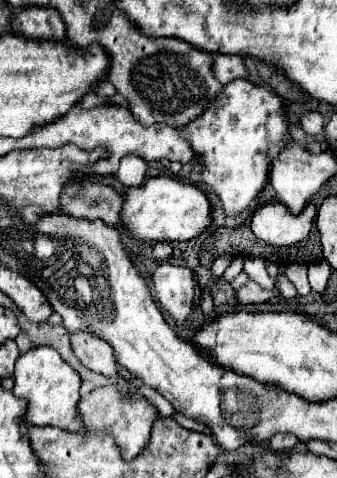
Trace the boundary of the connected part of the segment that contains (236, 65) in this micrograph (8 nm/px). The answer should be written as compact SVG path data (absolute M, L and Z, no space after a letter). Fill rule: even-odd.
M215 55L215 63L213 63L213 75L217 75L217 79L227 85L229 81L235 79L247 79L247 69L241 57L233 57L233 55Z

